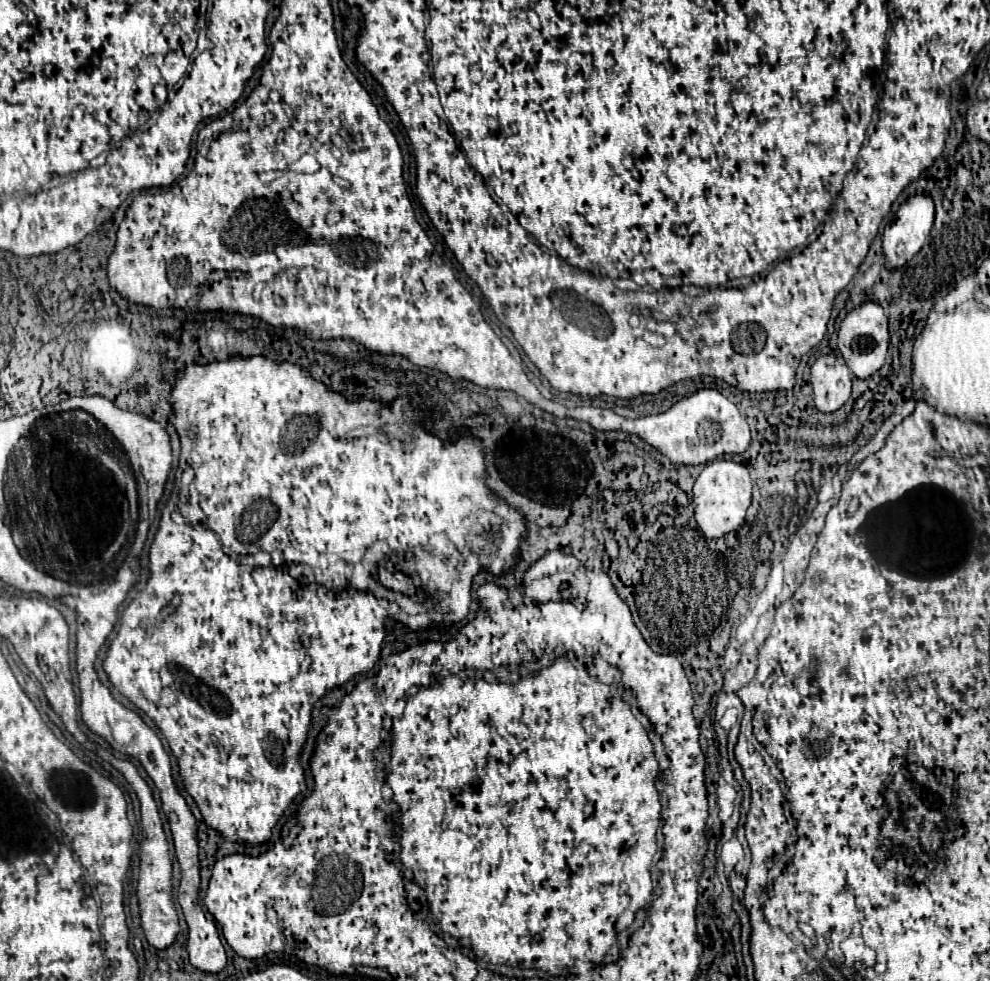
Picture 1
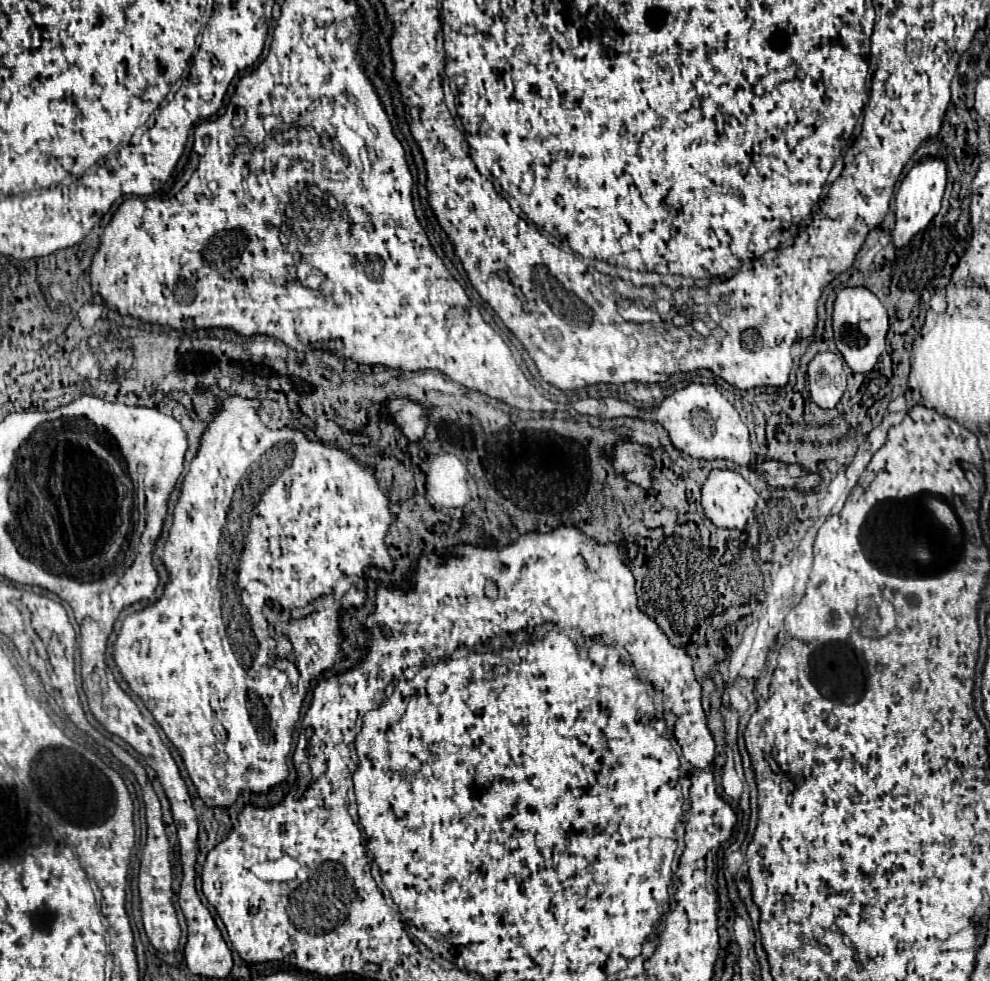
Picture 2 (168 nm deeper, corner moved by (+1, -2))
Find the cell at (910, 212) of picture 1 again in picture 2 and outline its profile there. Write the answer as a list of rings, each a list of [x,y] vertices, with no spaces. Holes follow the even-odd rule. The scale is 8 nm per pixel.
[[[922,157],[904,177],[898,193],[896,193],[896,225],[894,225],[894,243],[896,247],[904,247],[910,239],[922,231],[934,215],[940,211],[942,195],[946,189],[946,163],[938,157]]]

